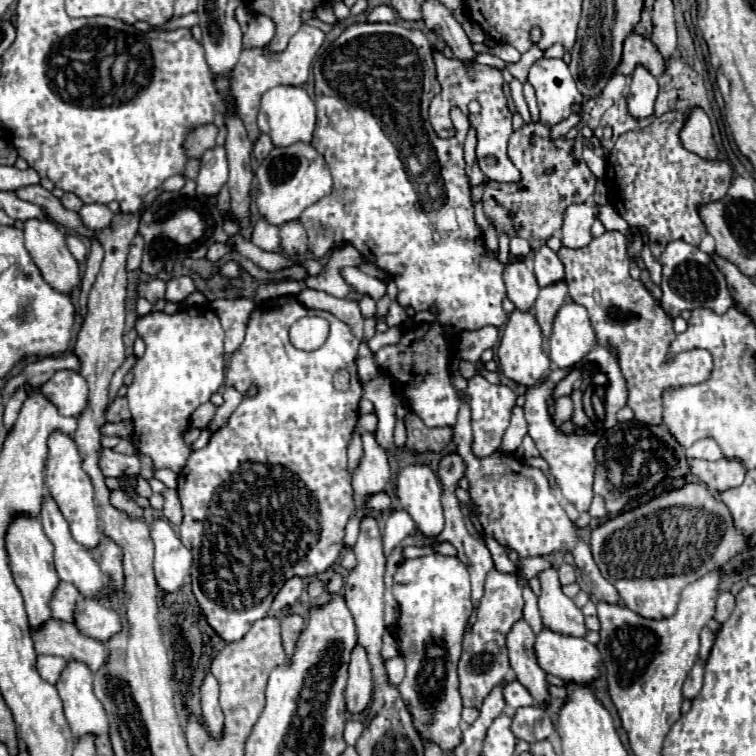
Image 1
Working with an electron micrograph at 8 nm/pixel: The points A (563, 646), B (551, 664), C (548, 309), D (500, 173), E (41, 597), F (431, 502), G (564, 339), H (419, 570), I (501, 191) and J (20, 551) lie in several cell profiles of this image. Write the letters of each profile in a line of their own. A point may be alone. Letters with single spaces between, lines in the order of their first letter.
A B
C
D
E J
F
G
H
I

